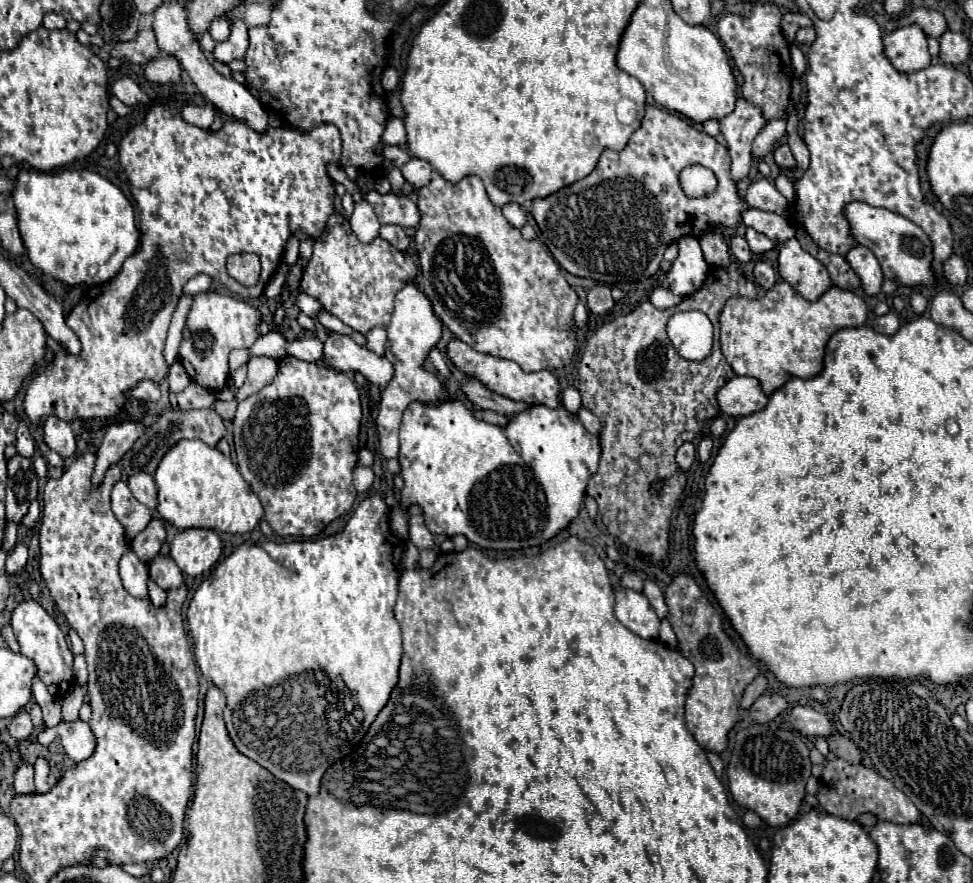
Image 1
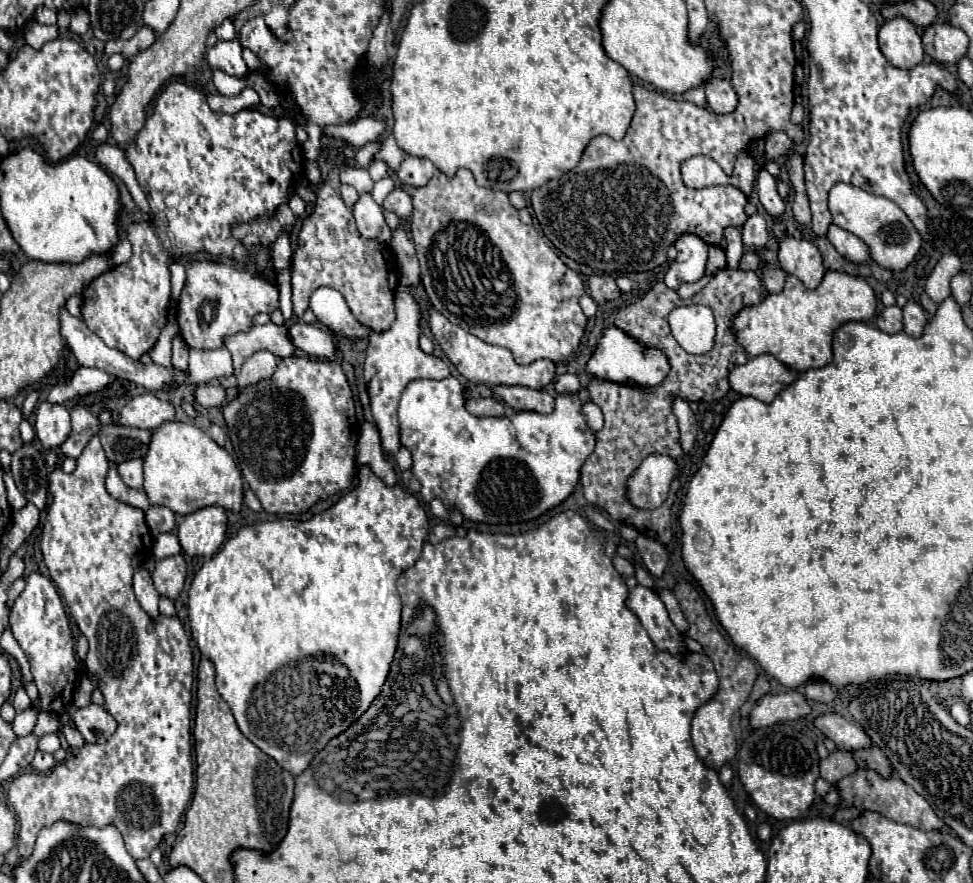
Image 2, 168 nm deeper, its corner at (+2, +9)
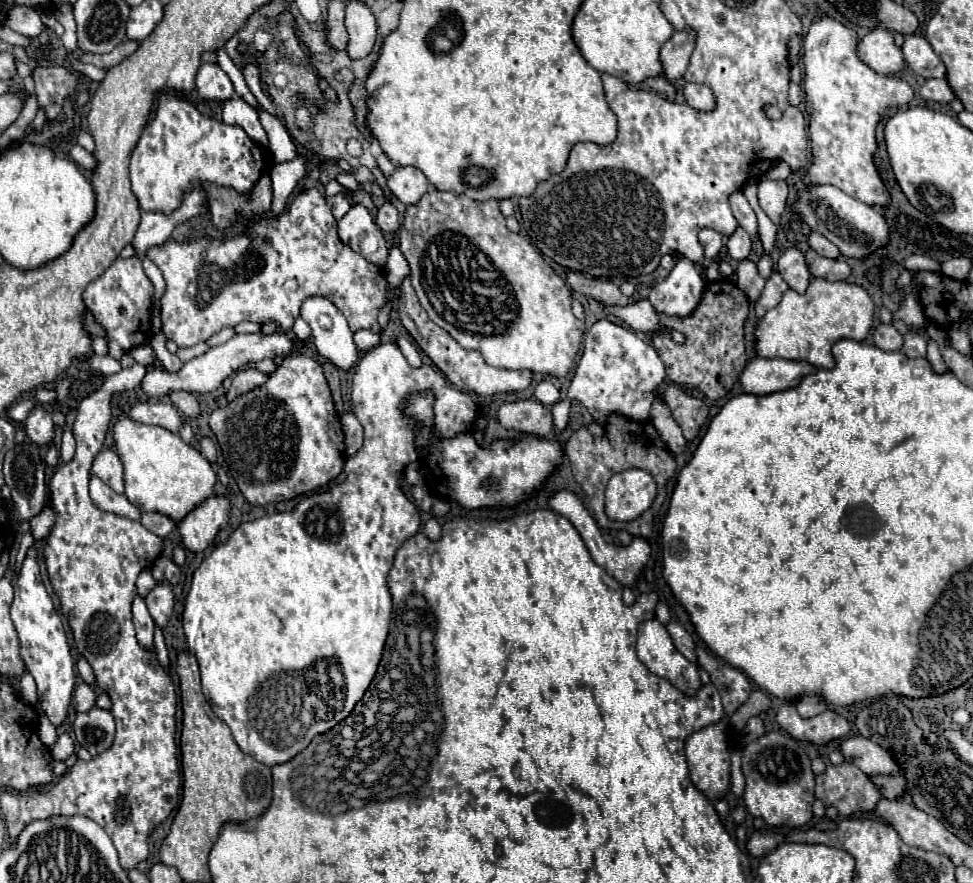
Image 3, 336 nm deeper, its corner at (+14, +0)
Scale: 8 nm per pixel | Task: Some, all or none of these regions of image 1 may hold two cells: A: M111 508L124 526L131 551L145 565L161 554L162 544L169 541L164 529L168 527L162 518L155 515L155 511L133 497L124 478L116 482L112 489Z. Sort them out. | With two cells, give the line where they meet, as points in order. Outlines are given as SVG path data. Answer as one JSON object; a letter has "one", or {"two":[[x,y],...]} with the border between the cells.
{"A":{"two":[[154,514],[147,525],[130,541]]}}

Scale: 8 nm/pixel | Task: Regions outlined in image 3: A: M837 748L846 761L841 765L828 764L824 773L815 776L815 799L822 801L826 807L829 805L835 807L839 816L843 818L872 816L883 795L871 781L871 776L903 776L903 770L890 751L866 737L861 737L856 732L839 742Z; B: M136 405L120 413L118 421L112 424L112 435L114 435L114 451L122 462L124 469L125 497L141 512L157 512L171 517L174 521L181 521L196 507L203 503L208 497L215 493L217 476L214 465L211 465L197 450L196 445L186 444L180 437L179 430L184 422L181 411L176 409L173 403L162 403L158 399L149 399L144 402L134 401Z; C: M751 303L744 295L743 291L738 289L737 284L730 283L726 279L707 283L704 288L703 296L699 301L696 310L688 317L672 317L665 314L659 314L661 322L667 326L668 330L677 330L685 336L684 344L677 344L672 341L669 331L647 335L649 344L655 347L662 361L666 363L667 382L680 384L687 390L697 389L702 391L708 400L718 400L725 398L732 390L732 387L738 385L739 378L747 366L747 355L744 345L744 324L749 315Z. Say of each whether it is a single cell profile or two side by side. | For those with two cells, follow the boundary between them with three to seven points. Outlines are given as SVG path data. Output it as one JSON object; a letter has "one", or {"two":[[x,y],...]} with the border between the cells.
{"A":{"two":[[845,762],[849,761],[855,764],[870,776]]},"B":{"two":[[127,409],[128,413],[136,420],[146,424],[162,426],[178,433]]},"C":"one"}

